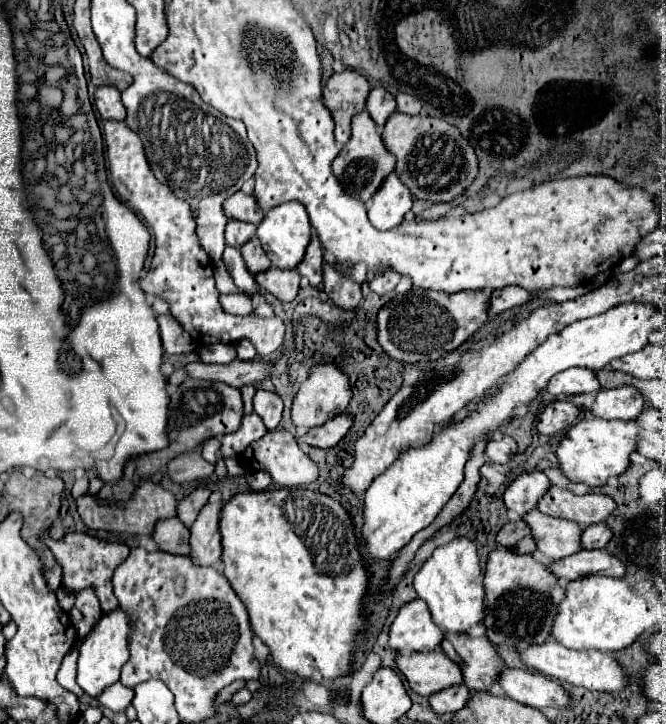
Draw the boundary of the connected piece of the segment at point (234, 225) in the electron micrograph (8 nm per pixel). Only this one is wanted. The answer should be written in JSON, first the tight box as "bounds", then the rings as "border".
{"bounds":[226,221,256,249],"border":[[[228,221],[228,225],[226,225],[226,245],[240,249],[254,233],[256,233],[254,225],[248,225],[248,223],[242,223],[242,221]]]}

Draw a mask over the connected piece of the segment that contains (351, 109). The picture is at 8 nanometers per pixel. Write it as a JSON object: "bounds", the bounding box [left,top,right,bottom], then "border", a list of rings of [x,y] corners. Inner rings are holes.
{"bounds":[324,69,370,143],"border":[[[352,69],[334,73],[324,85],[324,103],[336,121],[336,141],[346,143],[350,139],[350,121],[364,109],[370,93],[370,81]]]}

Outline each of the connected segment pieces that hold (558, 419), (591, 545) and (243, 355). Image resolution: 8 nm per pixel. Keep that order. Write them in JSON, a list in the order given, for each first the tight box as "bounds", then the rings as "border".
[{"bounds":[536,401,578,437],"border":[[[554,401],[538,417],[536,429],[538,429],[538,433],[552,437],[552,435],[568,429],[576,421],[576,417],[578,417],[578,407],[574,403]]]},{"bounds":[582,523,612,549],"border":[[[598,523],[598,525],[584,529],[582,547],[584,549],[604,549],[610,539],[612,539],[612,529],[606,523]]]},{"bounds":[234,341,256,361],"border":[[[238,341],[234,347],[236,347],[236,353],[238,353],[236,359],[240,359],[240,361],[248,361],[248,359],[256,357],[256,349],[252,349],[250,341]]]}]

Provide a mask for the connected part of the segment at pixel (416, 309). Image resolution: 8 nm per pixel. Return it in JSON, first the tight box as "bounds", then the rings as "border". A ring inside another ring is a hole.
{"bounds":[378,289,490,361],"border":[[[410,289],[380,309],[378,341],[384,351],[396,361],[436,361],[466,343],[488,321],[488,305],[490,297],[484,291],[460,291],[446,295],[440,291]]]}

